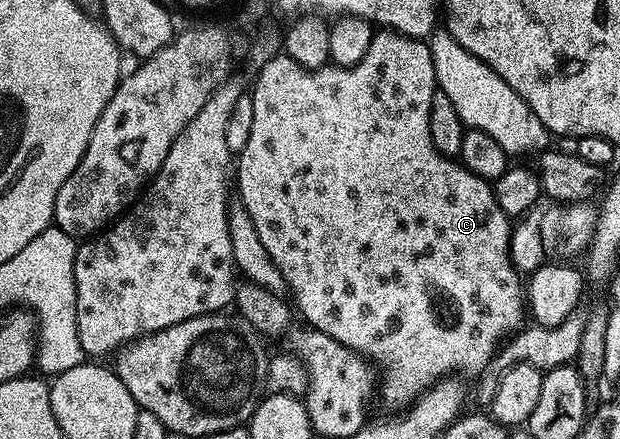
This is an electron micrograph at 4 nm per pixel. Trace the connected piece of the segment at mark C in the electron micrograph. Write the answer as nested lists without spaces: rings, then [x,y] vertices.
[[[380,28],[373,33],[366,56],[353,66],[329,64],[317,70],[307,70],[281,52],[255,71],[254,78],[256,87],[250,90],[254,124],[250,127],[246,148],[242,148],[234,162],[234,186],[240,189],[239,205],[250,212],[250,220],[254,220],[262,245],[282,272],[282,280],[287,293],[292,293],[291,301],[299,317],[301,314],[311,329],[326,332],[326,336],[338,340],[338,344],[357,350],[373,363],[381,362],[385,366],[384,387],[381,390],[379,387],[378,394],[396,406],[392,408],[411,403],[429,386],[456,372],[452,370],[459,366],[472,376],[479,375],[505,339],[521,329],[523,318],[526,318],[526,290],[510,256],[514,226],[506,212],[498,208],[493,183],[474,176],[474,172],[460,165],[459,161],[442,156],[430,140],[430,100],[438,92],[438,87],[427,41]]]

